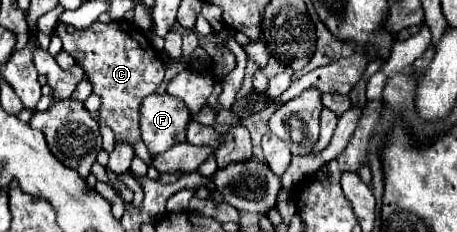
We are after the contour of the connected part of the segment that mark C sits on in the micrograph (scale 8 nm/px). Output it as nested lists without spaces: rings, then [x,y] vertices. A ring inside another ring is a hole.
[[[129,20],[119,22],[93,22],[89,28],[75,28],[67,24],[57,24],[53,34],[63,42],[63,50],[69,52],[77,64],[83,68],[85,78],[91,82],[93,92],[101,96],[99,118],[113,130],[117,140],[127,140],[133,144],[139,134],[139,106],[145,96],[153,94],[165,74],[165,64],[157,58],[149,38]]]

